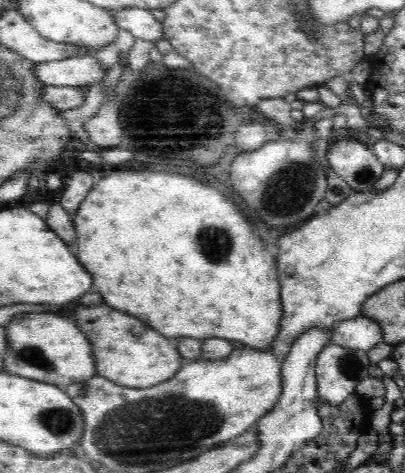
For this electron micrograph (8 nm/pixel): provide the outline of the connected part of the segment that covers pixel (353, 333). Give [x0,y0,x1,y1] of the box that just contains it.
[331,314,382,351]

